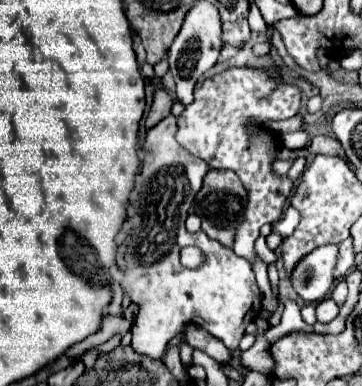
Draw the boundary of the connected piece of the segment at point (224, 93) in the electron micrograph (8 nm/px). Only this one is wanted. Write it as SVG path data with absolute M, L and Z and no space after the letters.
M228 67L206 79L194 91L194 101L178 117L178 143L190 153L196 153L196 157L202 157L212 169L232 169L248 189L246 219L236 231L234 251L252 263L258 287L262 291L262 307L270 313L276 311L278 301L270 293L268 265L256 257L254 241L258 239L264 223L276 223L282 217L286 199L294 185L288 175L278 175L272 171L272 161L278 153L278 139L270 129L266 129L266 121L294 117L300 111L300 101L302 91L296 85L274 79L262 69Z

